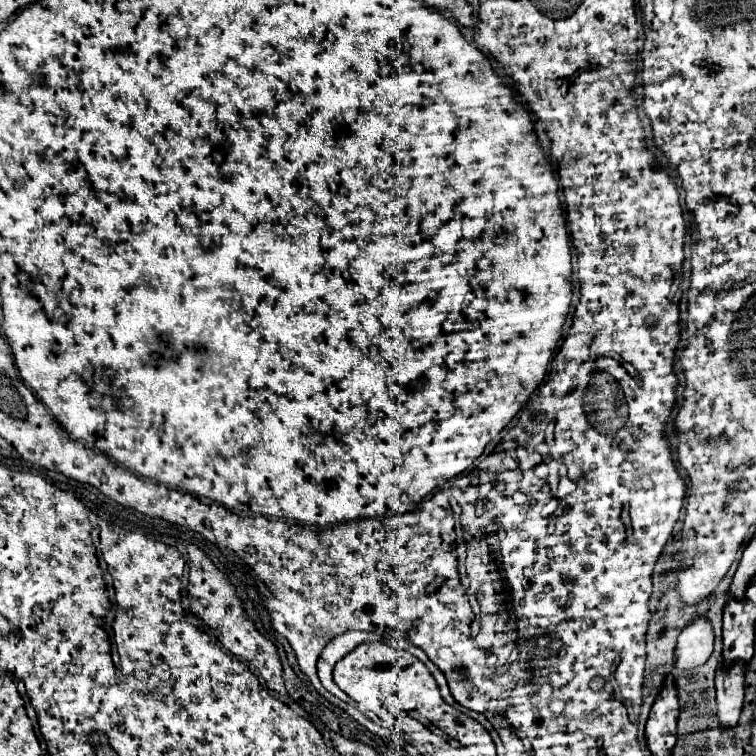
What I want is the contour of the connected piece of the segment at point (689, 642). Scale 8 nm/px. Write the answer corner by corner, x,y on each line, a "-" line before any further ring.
694,618
690,626
682,630
678,636
678,644
674,650
674,670
676,672
690,672
702,664
712,654
712,644
714,644
714,632
708,620
704,618

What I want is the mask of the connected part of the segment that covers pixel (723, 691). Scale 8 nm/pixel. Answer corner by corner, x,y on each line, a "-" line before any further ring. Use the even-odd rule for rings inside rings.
734,664
724,670
718,666
716,672
716,704
718,722
722,730
732,730
738,724
744,702
744,664

